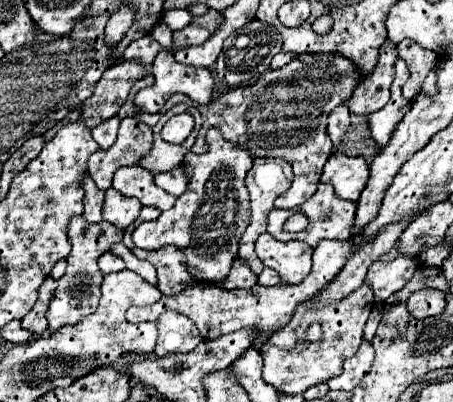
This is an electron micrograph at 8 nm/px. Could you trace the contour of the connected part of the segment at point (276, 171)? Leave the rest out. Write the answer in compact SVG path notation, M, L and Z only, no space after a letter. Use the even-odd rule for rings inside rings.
M255 158L253 168L247 172L245 184L247 184L247 190L251 194L251 224L247 226L247 232L241 236L239 256L251 266L251 270L255 274L261 274L263 268L265 268L261 264L261 260L257 258L257 254L255 254L255 240L259 238L259 234L263 234L267 230L267 216L273 210L275 198L281 196L291 186L291 182L293 182L291 164L287 160L283 160L283 158Z

